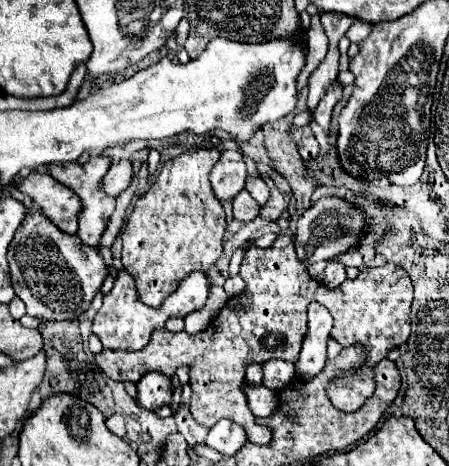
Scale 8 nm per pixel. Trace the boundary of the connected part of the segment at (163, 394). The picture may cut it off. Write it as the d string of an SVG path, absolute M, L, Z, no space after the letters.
M146 373L138 381L138 403L144 409L156 411L158 407L172 403L172 383L170 377L160 373Z

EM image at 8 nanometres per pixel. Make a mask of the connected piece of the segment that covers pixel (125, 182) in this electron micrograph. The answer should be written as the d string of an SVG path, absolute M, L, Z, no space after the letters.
M122 159L118 163L114 163L108 171L108 175L102 181L102 189L114 197L118 197L124 189L130 187L134 179L134 171L132 171L132 161Z

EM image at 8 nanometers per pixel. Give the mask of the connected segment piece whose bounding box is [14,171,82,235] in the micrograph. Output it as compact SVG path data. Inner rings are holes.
M32 171L26 177L14 181L14 187L28 195L40 211L62 231L68 235L76 235L78 231L78 213L80 213L80 199L68 187L62 187L56 179L48 173Z

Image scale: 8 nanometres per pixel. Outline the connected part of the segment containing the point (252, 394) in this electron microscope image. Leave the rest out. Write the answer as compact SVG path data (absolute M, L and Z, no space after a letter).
M244 383L244 395L248 401L250 411L256 417L268 417L274 413L274 409L278 407L278 397L274 391L262 387L262 385L250 385Z

